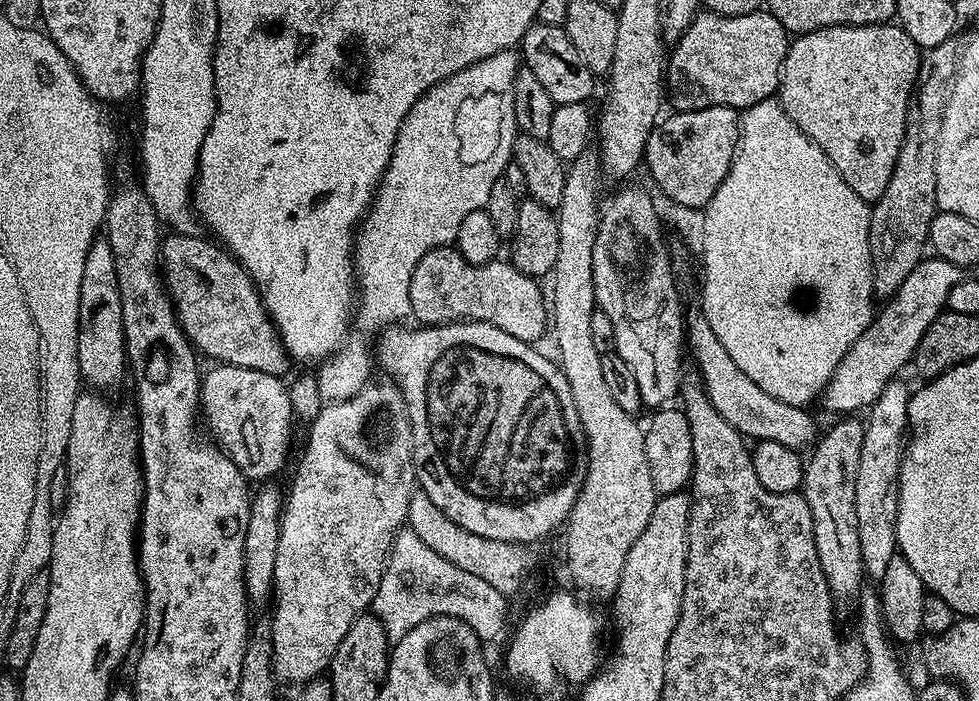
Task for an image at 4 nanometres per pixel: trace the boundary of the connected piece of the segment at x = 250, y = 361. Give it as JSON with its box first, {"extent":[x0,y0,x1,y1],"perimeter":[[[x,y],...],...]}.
{"extent":[160,234,290,377],"perimeter":[[[197,234],[168,235],[163,237],[160,245],[163,286],[175,309],[180,329],[195,351],[201,357],[209,356],[212,362],[233,364],[236,368],[253,368],[271,376],[283,377],[288,364],[290,365],[290,357],[280,343],[280,333],[272,323],[272,317],[264,309],[260,291],[256,289],[256,283],[248,277],[248,273],[230,252],[211,239],[203,240]]]}

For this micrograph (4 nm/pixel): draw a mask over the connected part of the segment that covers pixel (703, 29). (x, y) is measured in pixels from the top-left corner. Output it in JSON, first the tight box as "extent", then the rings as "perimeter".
{"extent":[666,10,790,112],"perimeter":[[[767,10],[741,16],[697,11],[690,27],[675,41],[666,60],[666,100],[678,112],[726,106],[743,110],[773,99],[788,53],[790,33]]]}

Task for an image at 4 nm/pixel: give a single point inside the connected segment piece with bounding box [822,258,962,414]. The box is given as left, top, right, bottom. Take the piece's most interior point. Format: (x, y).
(890, 339)

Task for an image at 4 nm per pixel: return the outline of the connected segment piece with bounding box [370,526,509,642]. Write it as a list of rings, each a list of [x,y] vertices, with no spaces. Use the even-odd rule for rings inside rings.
[[[405,526],[396,533],[392,540],[392,551],[388,553],[388,563],[384,566],[382,582],[378,586],[375,598],[370,605],[371,611],[382,622],[389,641],[401,640],[406,633],[414,630],[418,622],[426,622],[432,616],[456,616],[465,620],[474,629],[476,636],[482,642],[492,640],[504,628],[504,619],[508,616],[506,596],[494,590],[489,583],[482,581],[477,575],[454,566],[434,550],[430,550],[422,539],[409,526]]]

